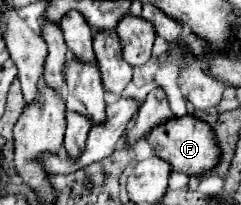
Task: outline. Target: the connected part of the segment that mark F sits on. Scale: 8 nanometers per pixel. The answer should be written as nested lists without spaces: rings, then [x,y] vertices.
[[[190,114],[168,120],[168,124],[164,124],[164,128],[156,128],[156,132],[152,132],[152,136],[148,136],[148,142],[152,144],[156,156],[160,156],[162,160],[168,160],[172,164],[174,172],[182,172],[188,176],[200,176],[200,174],[210,172],[214,166],[220,164],[220,156],[222,156],[220,144],[216,140],[216,132],[210,128],[210,124],[206,124],[204,120],[198,120]]]

